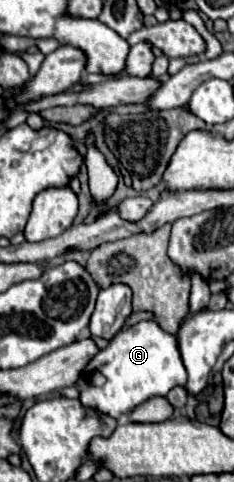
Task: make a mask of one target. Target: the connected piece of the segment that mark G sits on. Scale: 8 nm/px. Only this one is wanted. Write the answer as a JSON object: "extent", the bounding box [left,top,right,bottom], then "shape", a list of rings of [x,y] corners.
{"extent":[76,321,186,417],"shape":[[[140,321],[128,329],[118,331],[108,347],[100,349],[86,369],[82,369],[76,389],[80,391],[80,401],[84,407],[106,413],[110,417],[120,417],[122,413],[132,413],[132,409],[150,397],[166,395],[172,387],[186,383],[186,369],[180,359],[176,337],[162,331],[154,321]]]}

